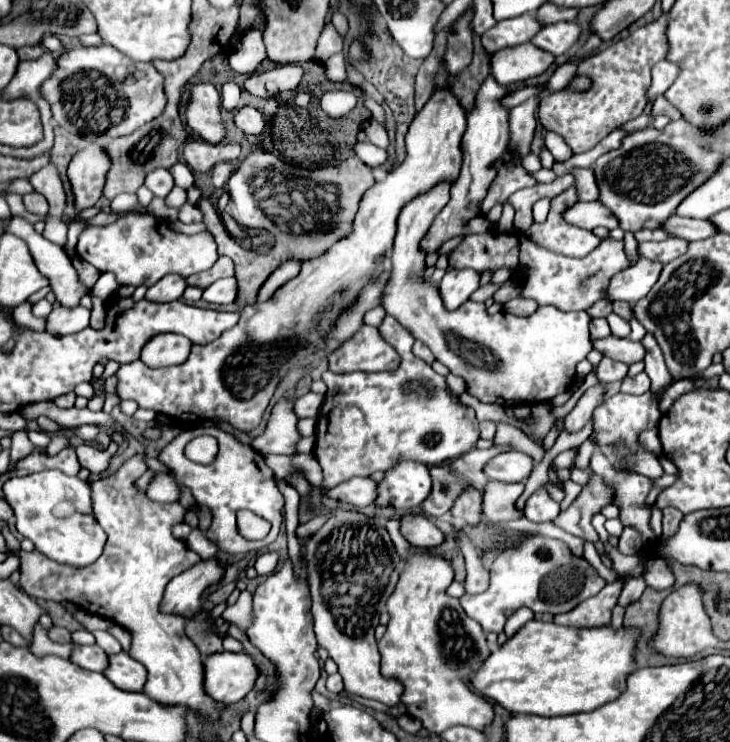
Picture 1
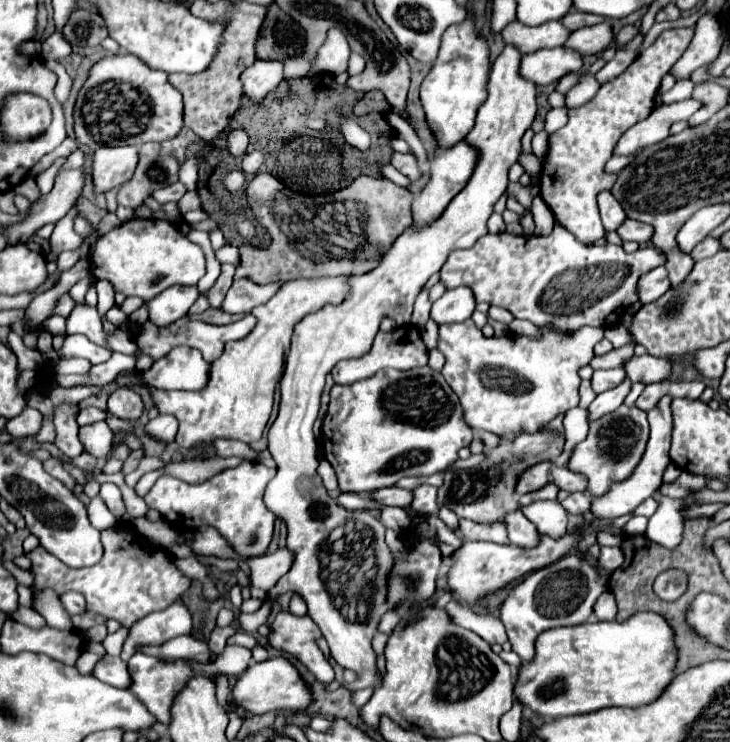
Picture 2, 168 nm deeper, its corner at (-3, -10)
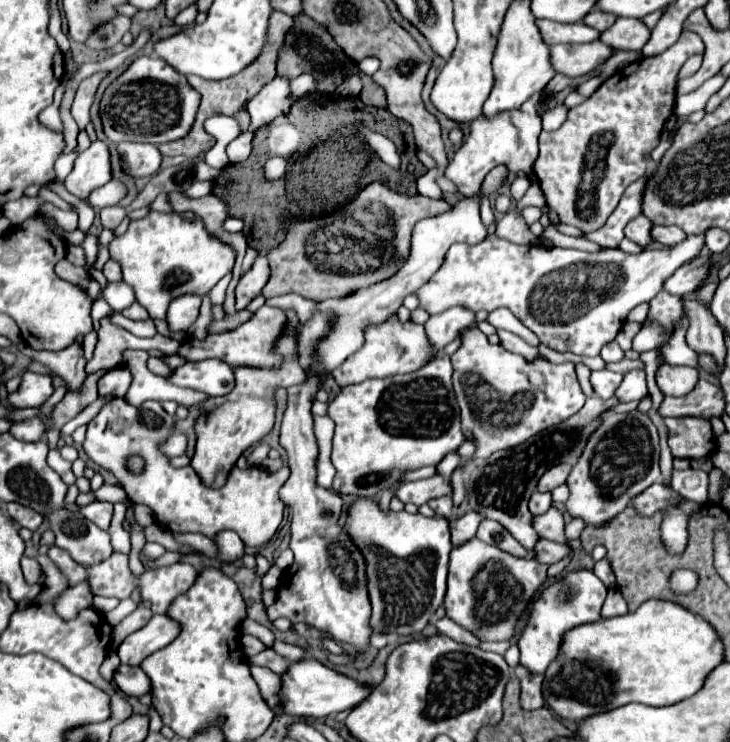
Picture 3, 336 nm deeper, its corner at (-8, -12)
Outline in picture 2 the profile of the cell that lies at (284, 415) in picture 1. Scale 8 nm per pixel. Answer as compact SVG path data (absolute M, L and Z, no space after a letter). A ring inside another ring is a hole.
M505 44L493 62L489 96L477 110L475 126L467 134L469 144L479 150L479 162L467 186L449 202L439 218L409 226L387 254L383 254L377 268L363 276L351 276L349 296L339 306L329 304L307 314L293 332L291 352L281 380L279 414L269 428L269 452L277 462L277 476L265 490L265 506L287 524L287 548L293 552L293 566L269 590L269 600L257 612L241 614L239 624L241 630L255 632L267 622L275 598L285 592L299 594L309 608L311 620L325 636L331 656L343 668L359 674L357 682L349 684L351 690L377 688L381 684L371 640L381 616L389 610L385 598L393 554L385 544L383 524L367 512L351 512L339 506L317 474L319 460L313 422L317 420L325 376L339 360L359 358L369 352L383 316L391 316L399 326L409 326L413 302L429 276L441 270L453 250L471 248L477 238L487 234L487 220L493 214L495 202L507 190L507 172L517 162L521 136L531 126L537 110L537 84L521 76L521 56L517 46Z

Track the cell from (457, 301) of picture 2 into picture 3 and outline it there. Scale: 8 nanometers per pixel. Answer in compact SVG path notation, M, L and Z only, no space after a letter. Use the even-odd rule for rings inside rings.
M454 306L436 316L430 316L430 320L426 322L426 334L434 348L442 352L442 348L460 334L460 330L470 328L474 324L476 324L474 312L470 312L464 306Z

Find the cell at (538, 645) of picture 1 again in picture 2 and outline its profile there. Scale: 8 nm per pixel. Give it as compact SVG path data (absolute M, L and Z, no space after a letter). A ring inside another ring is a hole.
M637 612L625 622L585 622L579 626L551 628L537 638L537 654L533 662L523 662L515 682L515 698L535 710L545 720L587 714L609 706L645 706L655 702L665 686L673 682L677 666L675 630L657 612Z

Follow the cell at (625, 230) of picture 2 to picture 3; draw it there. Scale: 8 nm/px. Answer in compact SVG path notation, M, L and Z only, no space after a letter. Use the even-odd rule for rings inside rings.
M654 226L650 232L652 240L662 246L674 246L686 238L686 234L676 226Z

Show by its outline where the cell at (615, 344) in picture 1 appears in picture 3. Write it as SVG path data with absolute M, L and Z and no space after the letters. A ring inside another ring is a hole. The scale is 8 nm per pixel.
M660 364L656 370L656 384L666 396L684 396L698 382L698 370L692 366Z

